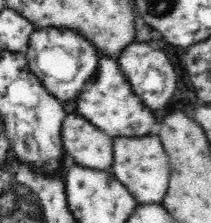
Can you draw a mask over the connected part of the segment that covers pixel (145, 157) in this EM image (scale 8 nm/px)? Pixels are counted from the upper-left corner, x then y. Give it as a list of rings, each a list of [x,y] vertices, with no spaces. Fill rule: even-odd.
[[[157,136],[143,138],[115,138],[115,164],[113,174],[127,188],[139,204],[161,204],[169,182],[169,158]]]

